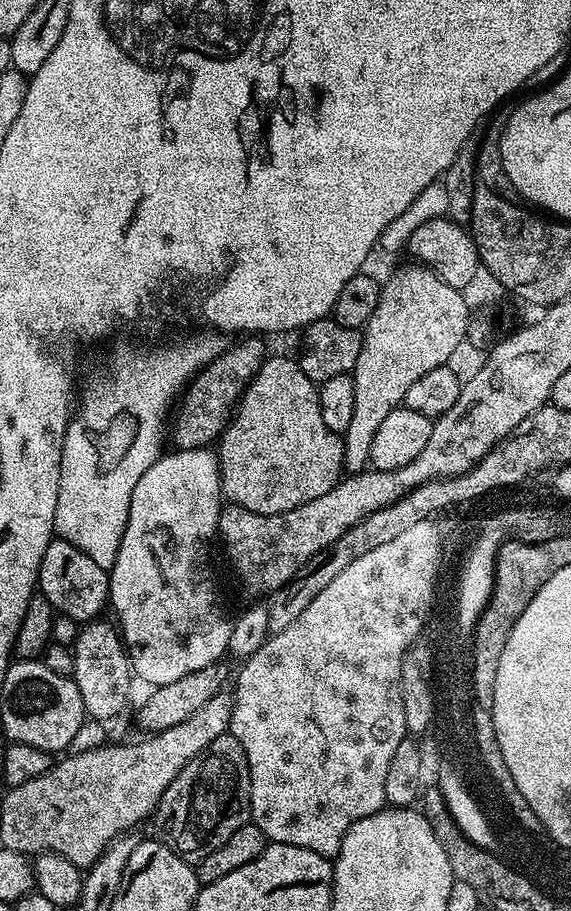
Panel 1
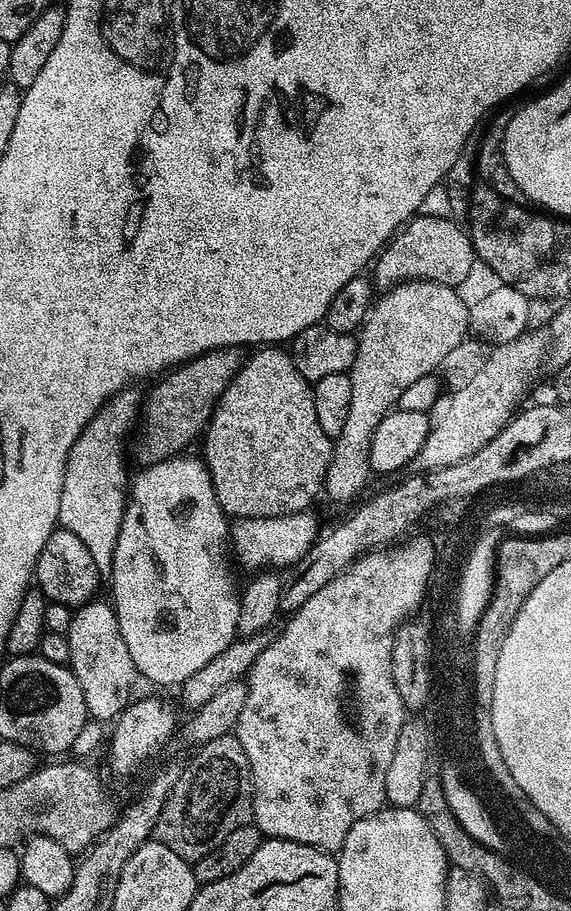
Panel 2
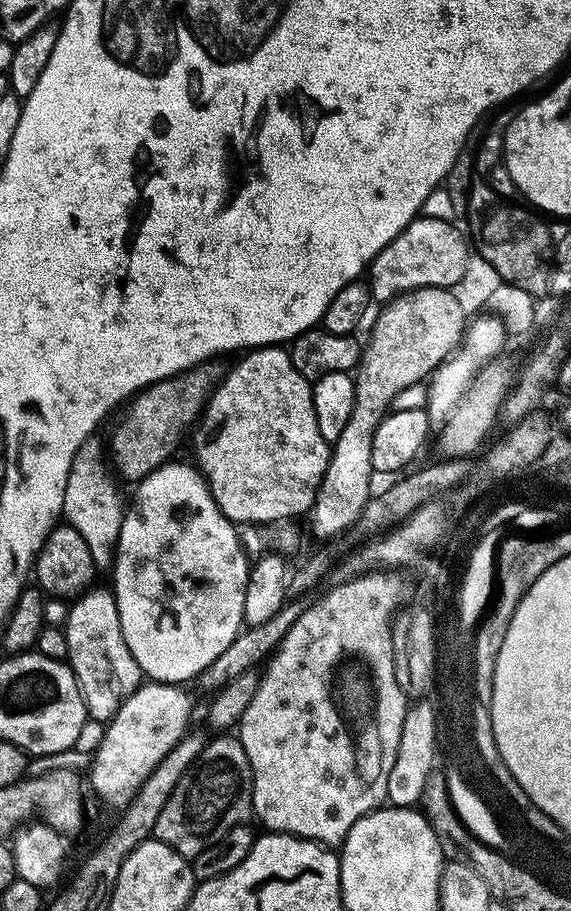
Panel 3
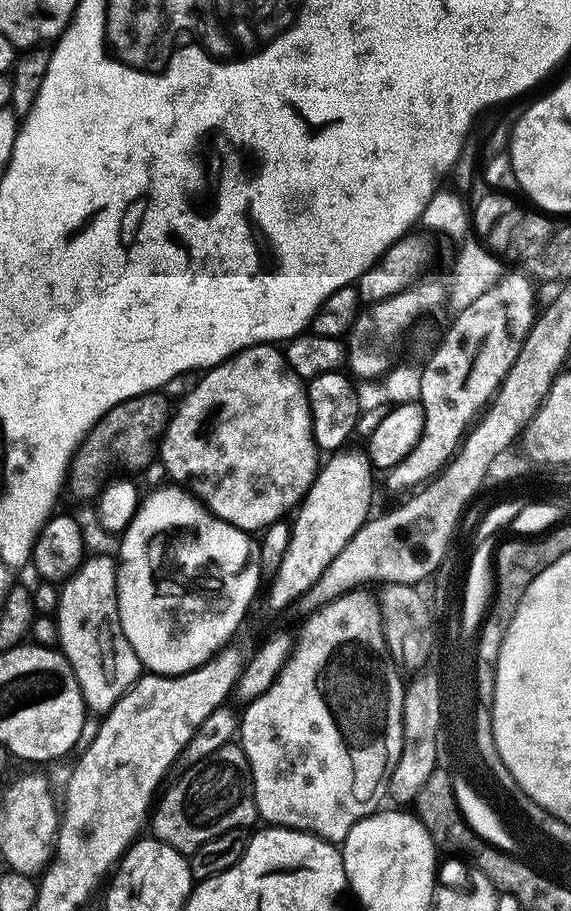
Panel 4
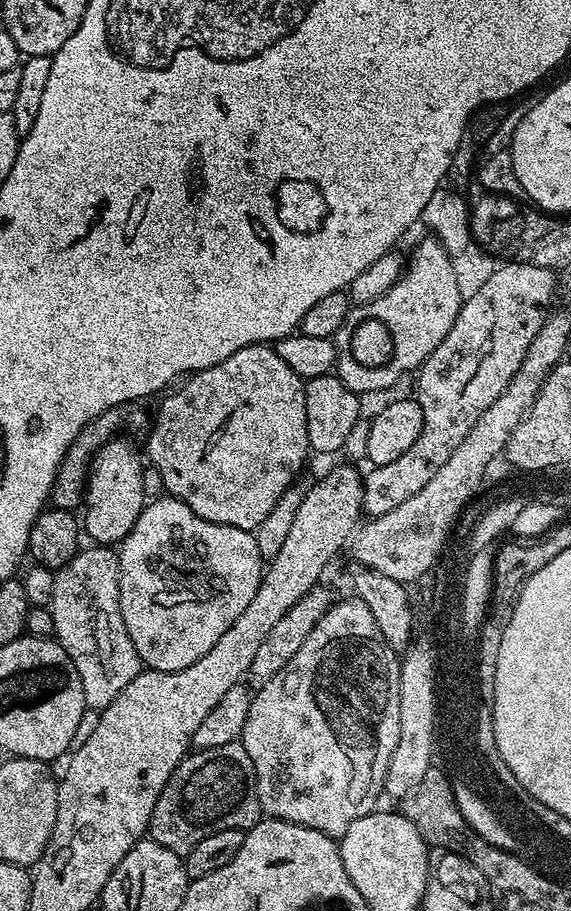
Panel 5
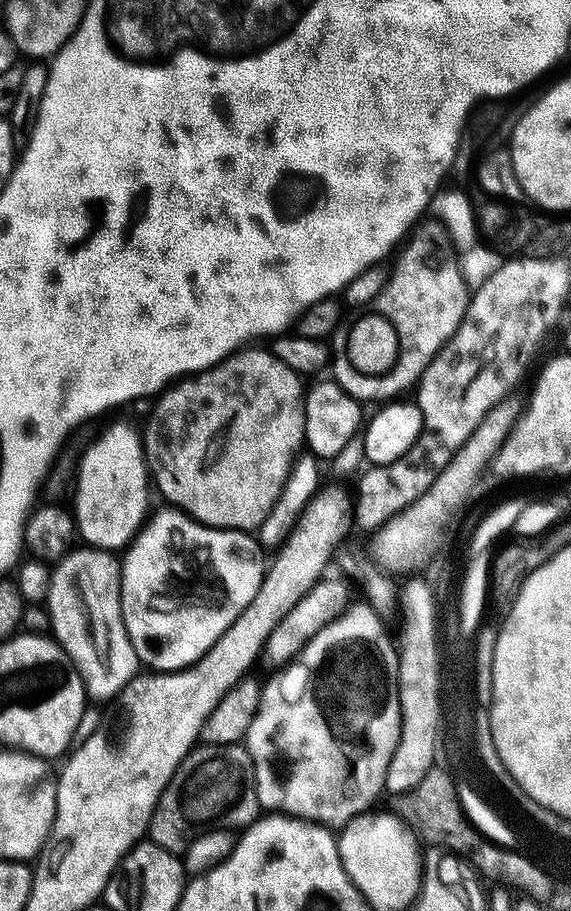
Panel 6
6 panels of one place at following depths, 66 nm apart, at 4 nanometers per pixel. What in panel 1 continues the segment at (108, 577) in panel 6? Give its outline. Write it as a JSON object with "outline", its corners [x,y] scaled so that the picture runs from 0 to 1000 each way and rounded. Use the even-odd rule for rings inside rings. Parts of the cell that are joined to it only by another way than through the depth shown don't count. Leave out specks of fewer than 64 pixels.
{"outline":[[[154,683],[135,693],[126,711],[130,735],[124,743],[144,762],[149,783],[159,789],[194,793],[224,773],[235,739],[224,723],[224,714],[205,690],[177,683]]]}

